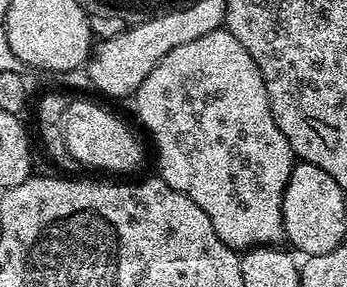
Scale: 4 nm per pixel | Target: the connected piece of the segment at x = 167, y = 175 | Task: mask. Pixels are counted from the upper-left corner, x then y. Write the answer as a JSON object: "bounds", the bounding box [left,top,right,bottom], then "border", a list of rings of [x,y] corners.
{"bounds":[134,28,294,251],"border":[[[227,28],[215,29],[210,31],[210,35],[202,35],[198,39],[190,39],[190,43],[182,43],[182,47],[174,47],[174,51],[166,54],[158,63],[158,67],[154,67],[154,71],[150,71],[146,79],[142,79],[134,94],[135,101],[136,113],[156,144],[156,165],[160,168],[158,170],[160,180],[174,187],[174,191],[182,191],[182,195],[194,199],[194,203],[198,203],[198,207],[202,207],[202,211],[210,215],[210,223],[214,223],[214,231],[218,231],[218,239],[222,239],[222,243],[226,243],[229,249],[247,251],[257,247],[276,247],[285,240],[282,199],[286,183],[292,174],[294,154],[286,135],[282,135],[282,131],[278,131],[274,123],[270,99],[266,95],[266,83],[262,79],[262,71],[258,71],[258,63],[250,59],[250,51],[246,51],[246,47],[242,47],[242,43],[238,43],[238,39],[234,39]]]}

